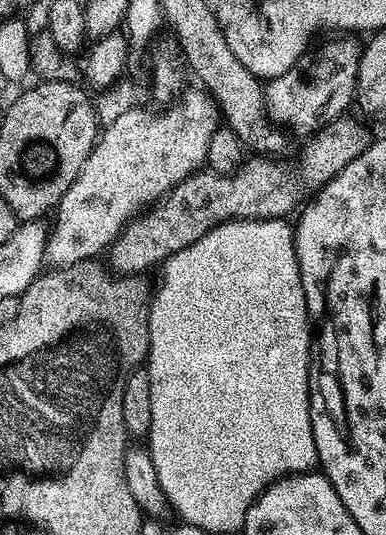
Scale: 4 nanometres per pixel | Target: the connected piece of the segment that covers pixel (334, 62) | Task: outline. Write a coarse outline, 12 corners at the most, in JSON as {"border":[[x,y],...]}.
{"border":[[363,45],[315,47],[265,85],[266,115],[314,134],[355,103]]}

